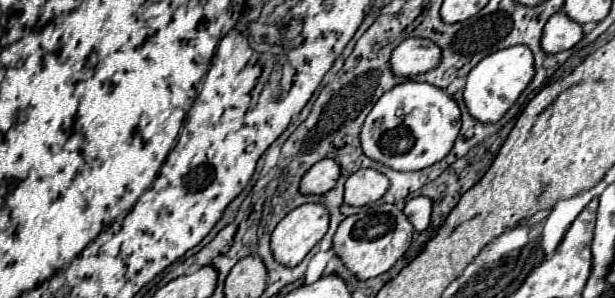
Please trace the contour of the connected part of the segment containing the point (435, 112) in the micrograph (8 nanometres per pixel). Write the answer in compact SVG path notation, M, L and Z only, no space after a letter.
M403 82L385 92L361 128L361 148L371 158L393 170L413 172L443 160L461 130L461 110L441 88L427 82Z

